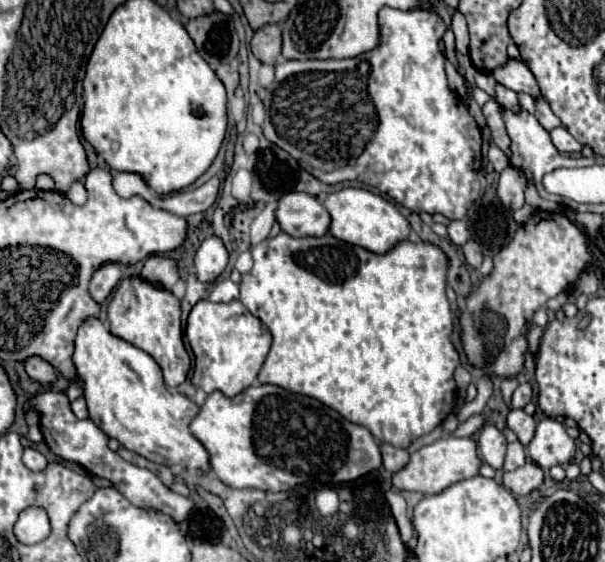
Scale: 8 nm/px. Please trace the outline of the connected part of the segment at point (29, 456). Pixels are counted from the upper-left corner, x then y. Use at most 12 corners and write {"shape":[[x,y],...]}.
{"shape":[[35,449],[23,453],[23,463],[31,471],[43,471],[47,459]]}

